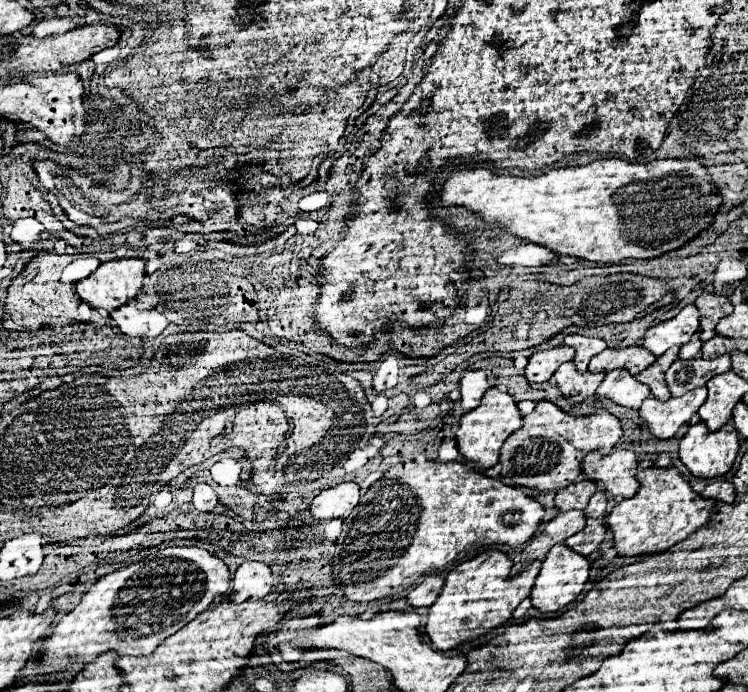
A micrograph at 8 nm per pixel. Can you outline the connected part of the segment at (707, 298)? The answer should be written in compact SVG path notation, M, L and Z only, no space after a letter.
M702 293L698 299L696 299L696 307L700 309L702 317L700 317L700 327L702 327L702 333L700 333L700 339L702 341L708 341L716 335L716 323L730 315L732 313L732 303L728 301L728 297L722 297L722 295L714 295L714 293Z

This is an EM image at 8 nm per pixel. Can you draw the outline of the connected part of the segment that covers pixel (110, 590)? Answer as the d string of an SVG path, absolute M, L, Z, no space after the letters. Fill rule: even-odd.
M166 547L162 557L148 563L132 563L116 569L114 573L98 579L92 589L82 597L82 601L66 613L60 623L54 627L52 635L42 641L40 659L46 665L44 673L56 673L66 669L68 663L92 663L98 655L106 651L116 651L118 655L150 655L166 637L182 629L192 621L202 609L206 609L216 595L228 591L230 573L222 559L206 551L204 547Z

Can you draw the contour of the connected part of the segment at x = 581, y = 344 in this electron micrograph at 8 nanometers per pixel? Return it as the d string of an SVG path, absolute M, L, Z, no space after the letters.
M568 335L564 339L564 345L574 347L576 349L576 357L574 357L574 365L580 373L584 373L588 369L588 361L606 349L606 341L602 339L594 339L594 337L584 337L584 335Z

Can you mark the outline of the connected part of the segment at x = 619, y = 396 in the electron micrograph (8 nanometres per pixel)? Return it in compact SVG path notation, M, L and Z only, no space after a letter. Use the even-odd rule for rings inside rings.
M614 369L614 371L606 373L606 377L600 383L596 395L612 399L614 403L618 403L622 407L640 409L642 401L650 395L650 389L648 389L648 385L638 383L630 375L628 369Z

